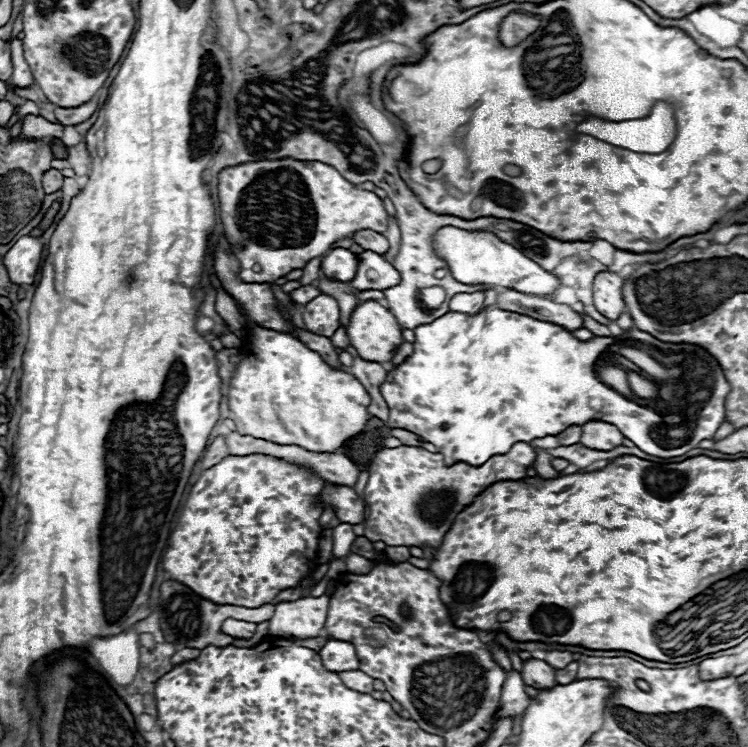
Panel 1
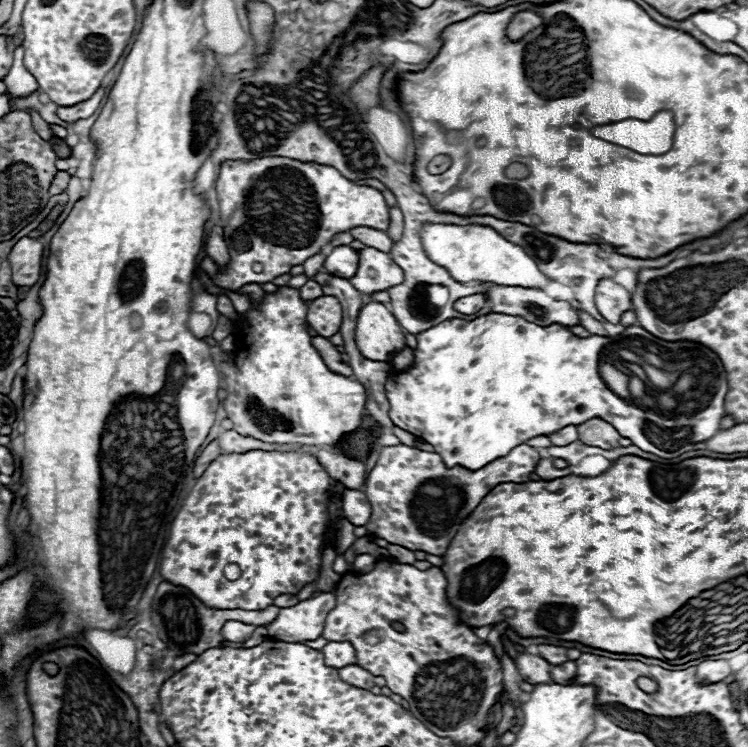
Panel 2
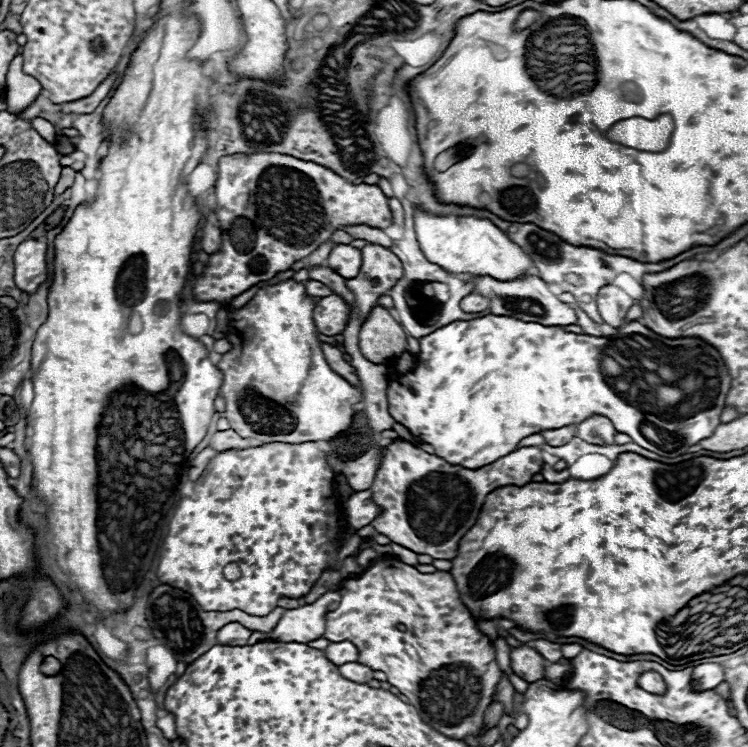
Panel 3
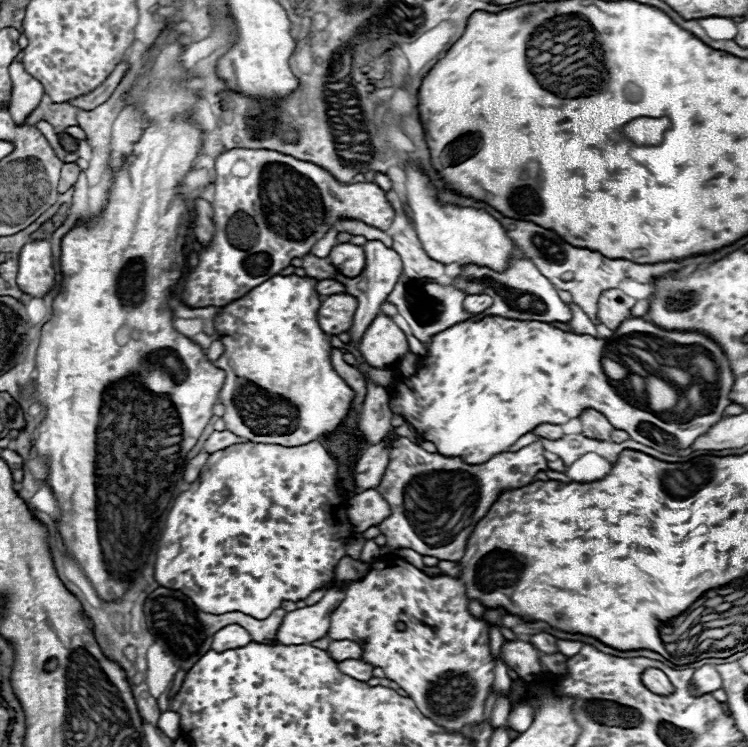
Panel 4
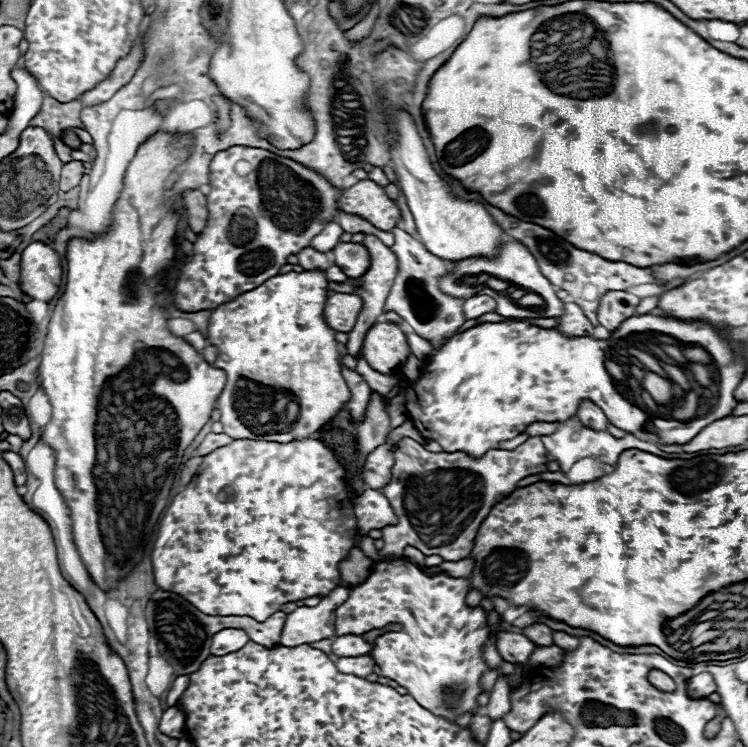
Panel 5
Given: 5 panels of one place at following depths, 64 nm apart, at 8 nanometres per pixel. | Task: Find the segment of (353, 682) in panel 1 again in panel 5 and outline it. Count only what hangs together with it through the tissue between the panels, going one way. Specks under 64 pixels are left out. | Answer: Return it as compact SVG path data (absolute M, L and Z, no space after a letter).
M370 654L334 658L334 664L340 672L348 672L348 674L354 674L354 676L360 676L360 678L366 678L372 672L372 668L376 666L376 662L372 660Z

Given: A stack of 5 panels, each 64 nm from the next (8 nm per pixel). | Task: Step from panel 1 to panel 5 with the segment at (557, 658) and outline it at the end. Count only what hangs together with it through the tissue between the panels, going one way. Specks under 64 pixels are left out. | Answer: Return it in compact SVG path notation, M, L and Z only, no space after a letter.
M530 624L526 628L520 630L524 636L528 636L528 640L532 640L536 646L552 646L554 640L552 640L552 630L546 626L546 624Z

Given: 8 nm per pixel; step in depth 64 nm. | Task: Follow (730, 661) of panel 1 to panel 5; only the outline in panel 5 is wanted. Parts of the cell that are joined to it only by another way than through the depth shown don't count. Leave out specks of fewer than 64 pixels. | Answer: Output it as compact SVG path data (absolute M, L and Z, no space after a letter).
M702 672L698 676L692 676L686 684L686 692L692 698L706 698L712 692L716 692L716 682L708 672Z

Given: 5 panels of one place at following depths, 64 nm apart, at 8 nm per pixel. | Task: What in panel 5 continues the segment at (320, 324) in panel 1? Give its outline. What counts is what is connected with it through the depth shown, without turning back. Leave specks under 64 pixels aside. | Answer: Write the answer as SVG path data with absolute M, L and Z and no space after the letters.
M332 294L326 302L324 316L336 332L350 332L362 310L362 298L356 294Z

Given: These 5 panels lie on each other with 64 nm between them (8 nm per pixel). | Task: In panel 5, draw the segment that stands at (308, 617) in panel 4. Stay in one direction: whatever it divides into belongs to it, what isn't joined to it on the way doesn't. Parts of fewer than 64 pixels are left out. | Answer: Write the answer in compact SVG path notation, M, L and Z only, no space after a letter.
M338 586L318 606L300 606L286 616L280 644L312 644L336 634L334 610L348 600L348 588Z

